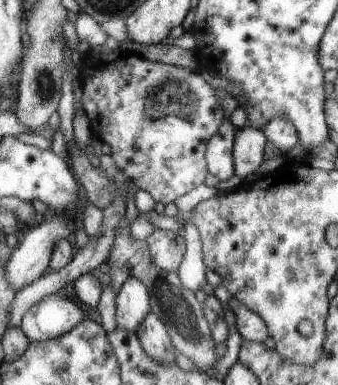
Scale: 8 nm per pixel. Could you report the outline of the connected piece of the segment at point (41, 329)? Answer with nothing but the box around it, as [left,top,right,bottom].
[20,292,83,341]

